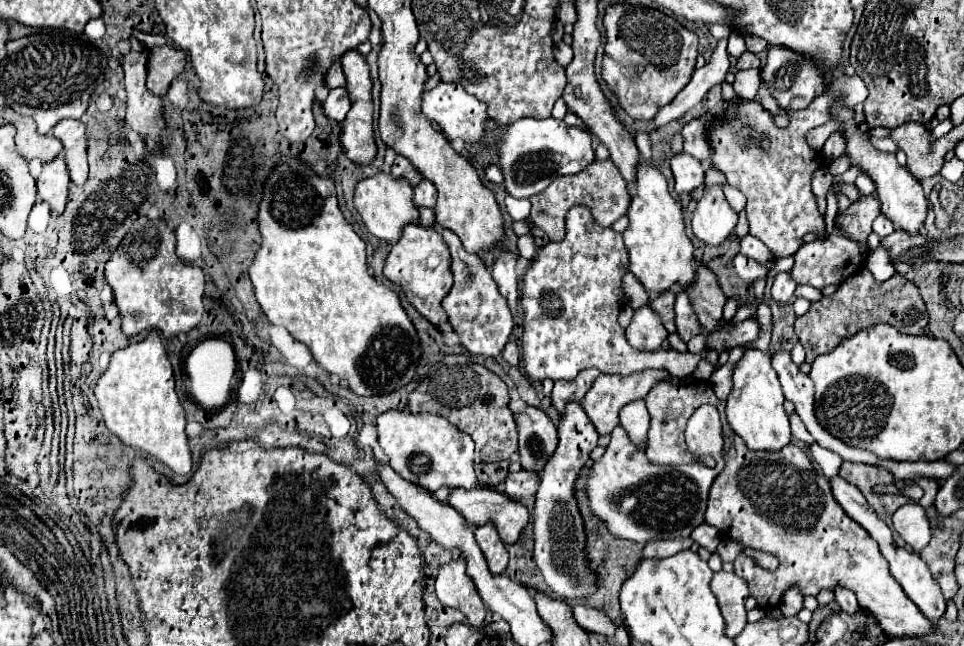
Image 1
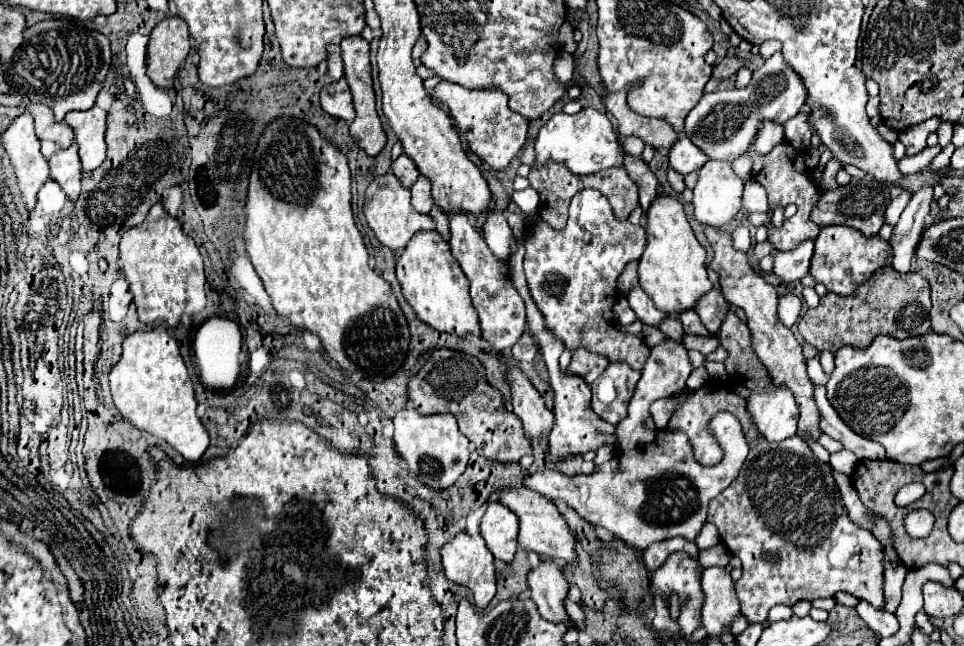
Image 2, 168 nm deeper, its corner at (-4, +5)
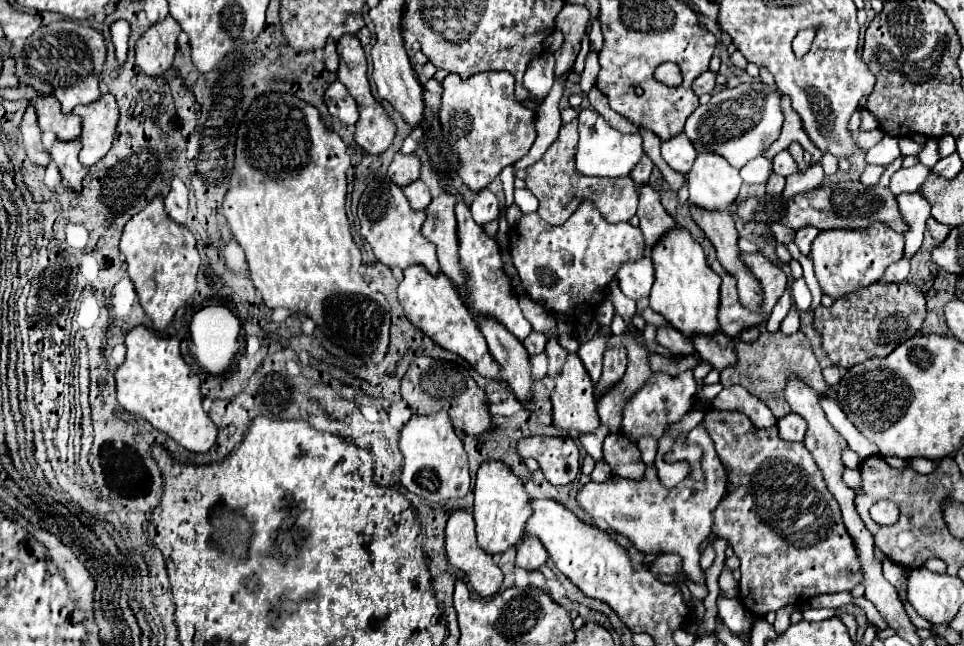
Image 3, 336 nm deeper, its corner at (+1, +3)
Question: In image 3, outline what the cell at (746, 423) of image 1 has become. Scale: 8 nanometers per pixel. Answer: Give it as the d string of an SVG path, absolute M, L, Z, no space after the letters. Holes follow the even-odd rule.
M788 412L786 416L776 420L778 436L784 440L796 440L800 442L804 438L804 420L796 412Z

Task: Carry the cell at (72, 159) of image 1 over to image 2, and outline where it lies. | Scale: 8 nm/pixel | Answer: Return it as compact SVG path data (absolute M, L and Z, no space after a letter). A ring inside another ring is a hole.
M93 106L85 112L69 112L65 122L75 132L75 142L79 144L79 156L83 172L91 172L103 164L107 154L105 130L107 130L107 112L99 106Z

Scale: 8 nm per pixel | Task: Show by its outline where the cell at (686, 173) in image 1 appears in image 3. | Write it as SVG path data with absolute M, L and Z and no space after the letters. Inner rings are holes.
M678 134L676 138L670 138L666 142L662 142L662 158L666 160L666 164L676 170L686 174L696 158L696 150L692 146L692 142L688 142L686 134Z

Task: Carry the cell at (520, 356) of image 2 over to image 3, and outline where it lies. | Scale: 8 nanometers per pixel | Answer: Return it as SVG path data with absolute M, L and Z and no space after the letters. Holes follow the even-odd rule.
M532 332L528 338L522 340L522 344L524 344L524 348L526 348L526 352L528 352L530 356L536 356L536 354L544 352L546 336L544 336L544 334L536 334L536 332Z

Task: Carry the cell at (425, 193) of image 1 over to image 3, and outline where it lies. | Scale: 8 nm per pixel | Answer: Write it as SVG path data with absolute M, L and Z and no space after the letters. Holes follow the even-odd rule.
M416 180L416 182L408 184L404 188L404 194L406 194L406 198L408 198L408 202L410 202L410 206L414 210L426 210L428 202L432 200L430 192L428 192L428 186L424 184L424 180Z

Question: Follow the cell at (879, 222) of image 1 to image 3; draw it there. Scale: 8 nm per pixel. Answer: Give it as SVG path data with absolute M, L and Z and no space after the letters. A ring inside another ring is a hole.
M916 164L912 168L900 168L890 178L892 194L898 196L902 192L916 192L922 186L922 182L926 180L928 172L930 172L930 168L924 164Z

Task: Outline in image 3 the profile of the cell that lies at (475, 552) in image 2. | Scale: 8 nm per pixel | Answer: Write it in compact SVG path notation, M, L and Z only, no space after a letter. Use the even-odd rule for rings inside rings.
M456 510L448 524L446 524L446 542L444 542L444 550L446 550L446 558L448 564L452 568L462 570L468 576L468 582L472 584L472 588L478 592L478 596L488 598L494 596L500 586L502 586L502 572L500 568L494 564L490 554L484 554L484 550L480 550L478 542L476 542L476 534L474 534L474 518L472 514L464 512L464 510Z

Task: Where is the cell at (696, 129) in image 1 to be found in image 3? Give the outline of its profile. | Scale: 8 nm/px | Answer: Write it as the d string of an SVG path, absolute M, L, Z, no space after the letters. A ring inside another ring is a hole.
M742 82L736 88L726 88L726 90L718 92L718 94L714 94L708 104L700 104L688 116L686 126L684 126L684 134L694 144L696 152L714 152L714 154L720 154L734 168L742 168L748 160L756 158L758 154L764 154L764 150L778 138L782 122L784 122L780 100L782 100L782 94L776 88L770 88L764 82Z

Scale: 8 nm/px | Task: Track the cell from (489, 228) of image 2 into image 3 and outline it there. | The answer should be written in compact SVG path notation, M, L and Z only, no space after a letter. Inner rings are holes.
M488 188L480 190L480 194L478 194L478 196L476 196L476 200L472 202L470 210L472 210L474 222L476 222L478 226L482 226L482 228L484 228L486 224L494 222L494 220L498 218L498 214L500 214L498 200L496 200L496 196L494 196Z

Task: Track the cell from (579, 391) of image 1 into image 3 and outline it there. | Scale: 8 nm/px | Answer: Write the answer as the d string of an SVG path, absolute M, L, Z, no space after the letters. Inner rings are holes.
M598 334L590 342L580 344L580 348L578 348L578 358L582 360L582 364L584 364L584 368L590 374L590 378L592 378L594 384L600 378L604 350L606 350L606 338L604 336L598 336Z

